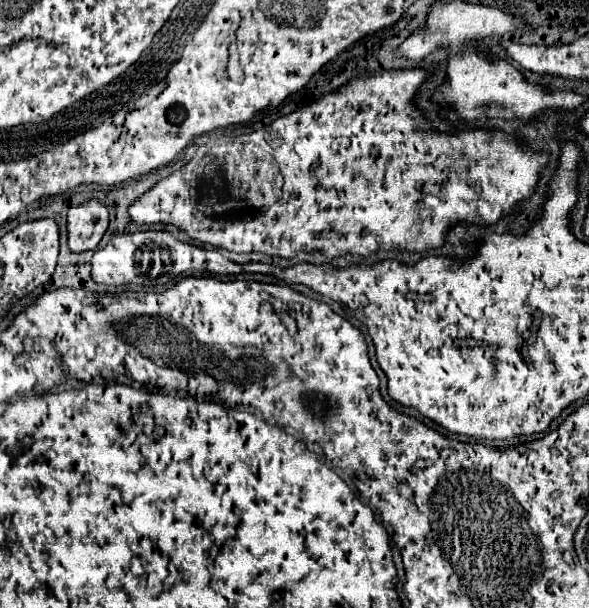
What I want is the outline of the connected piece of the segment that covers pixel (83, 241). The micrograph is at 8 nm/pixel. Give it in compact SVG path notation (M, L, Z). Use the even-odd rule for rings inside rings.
M89 200L81 206L69 208L69 214L67 214L67 246L69 246L69 250L85 252L85 250L97 248L107 226L109 226L107 208L97 200Z

